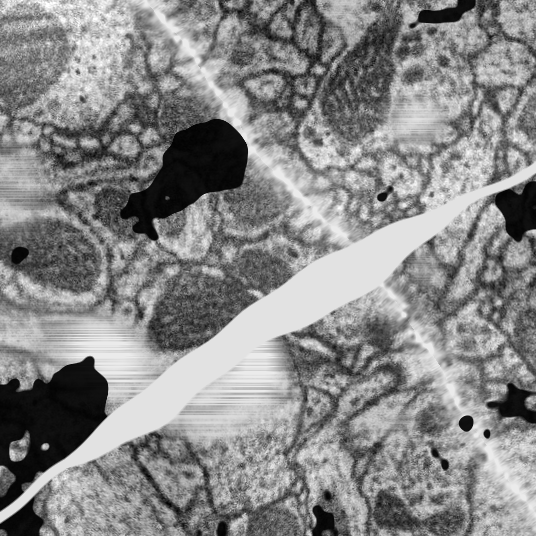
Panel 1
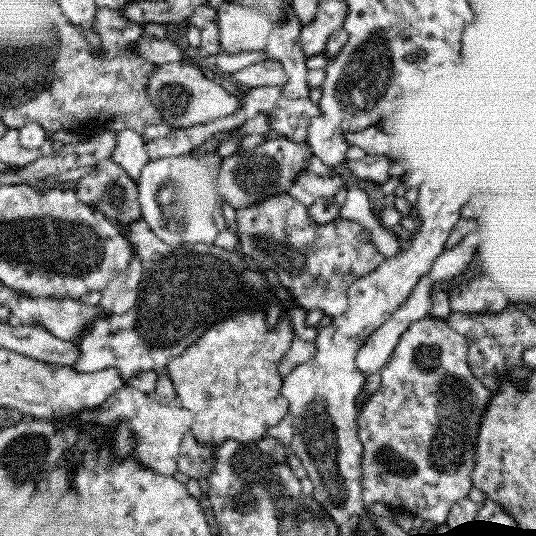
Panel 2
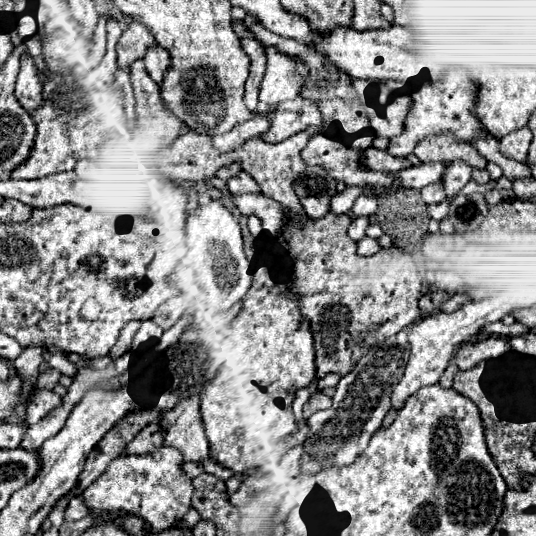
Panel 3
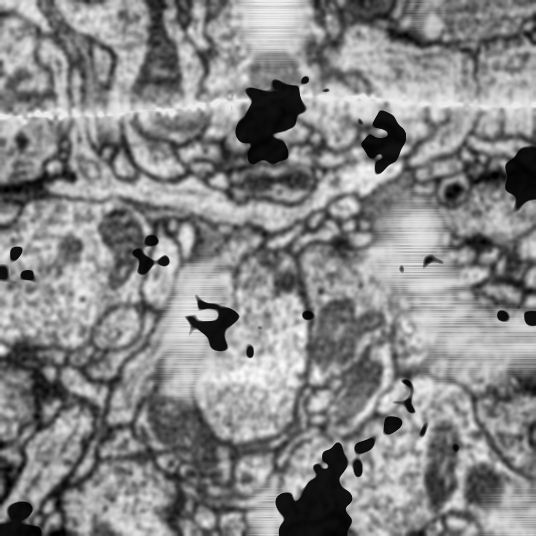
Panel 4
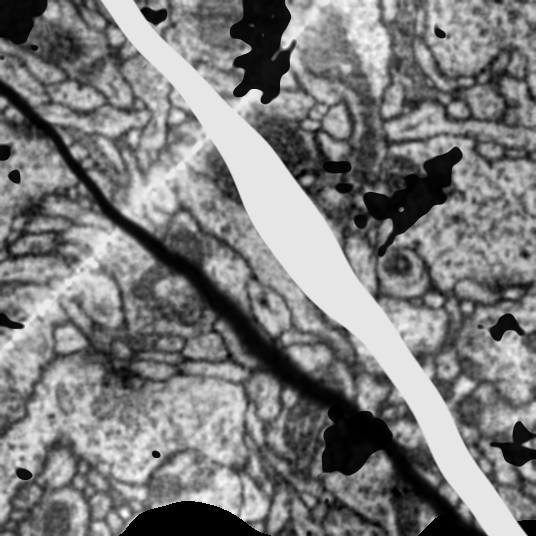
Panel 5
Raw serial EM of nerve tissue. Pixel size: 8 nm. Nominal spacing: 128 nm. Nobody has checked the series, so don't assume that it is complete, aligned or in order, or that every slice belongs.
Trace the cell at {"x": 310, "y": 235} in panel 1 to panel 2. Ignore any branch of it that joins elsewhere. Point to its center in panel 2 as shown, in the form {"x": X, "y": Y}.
{"x": 324, "y": 212}

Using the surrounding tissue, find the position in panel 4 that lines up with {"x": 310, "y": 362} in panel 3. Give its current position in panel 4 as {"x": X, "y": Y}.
{"x": 303, "y": 357}

